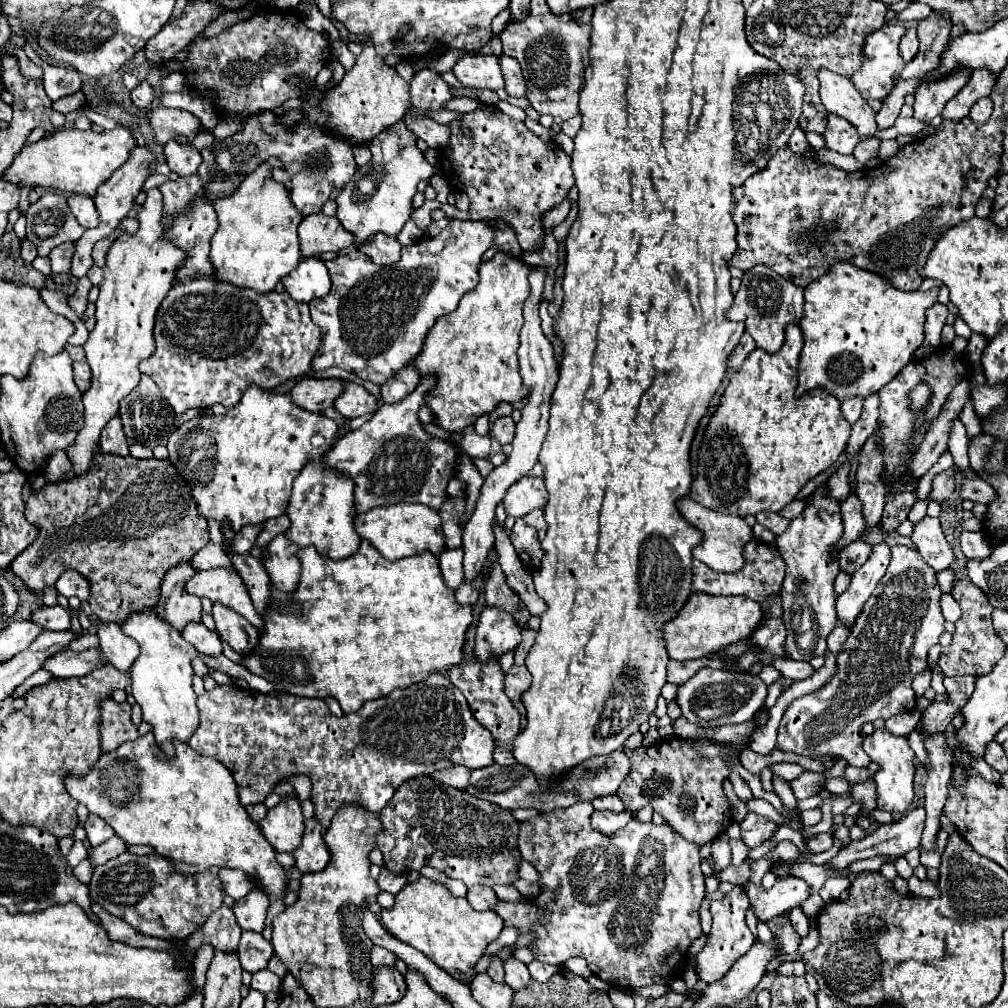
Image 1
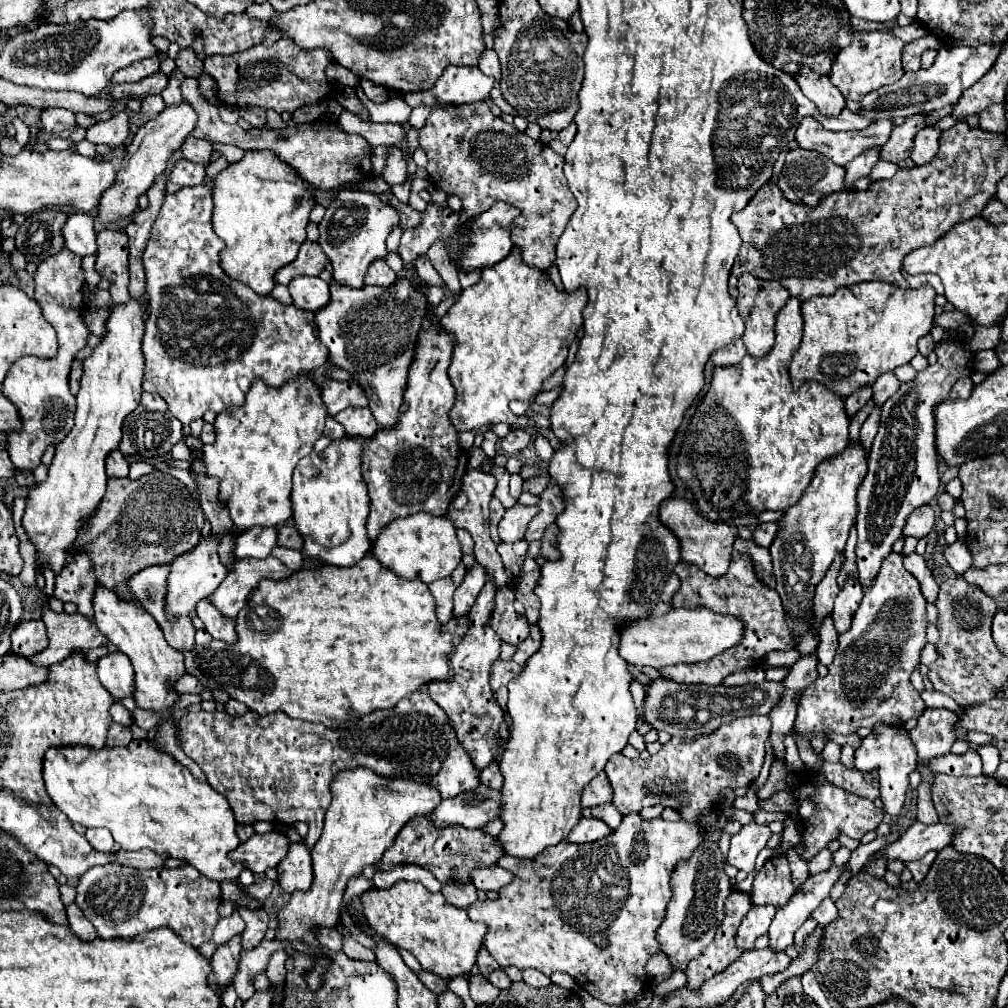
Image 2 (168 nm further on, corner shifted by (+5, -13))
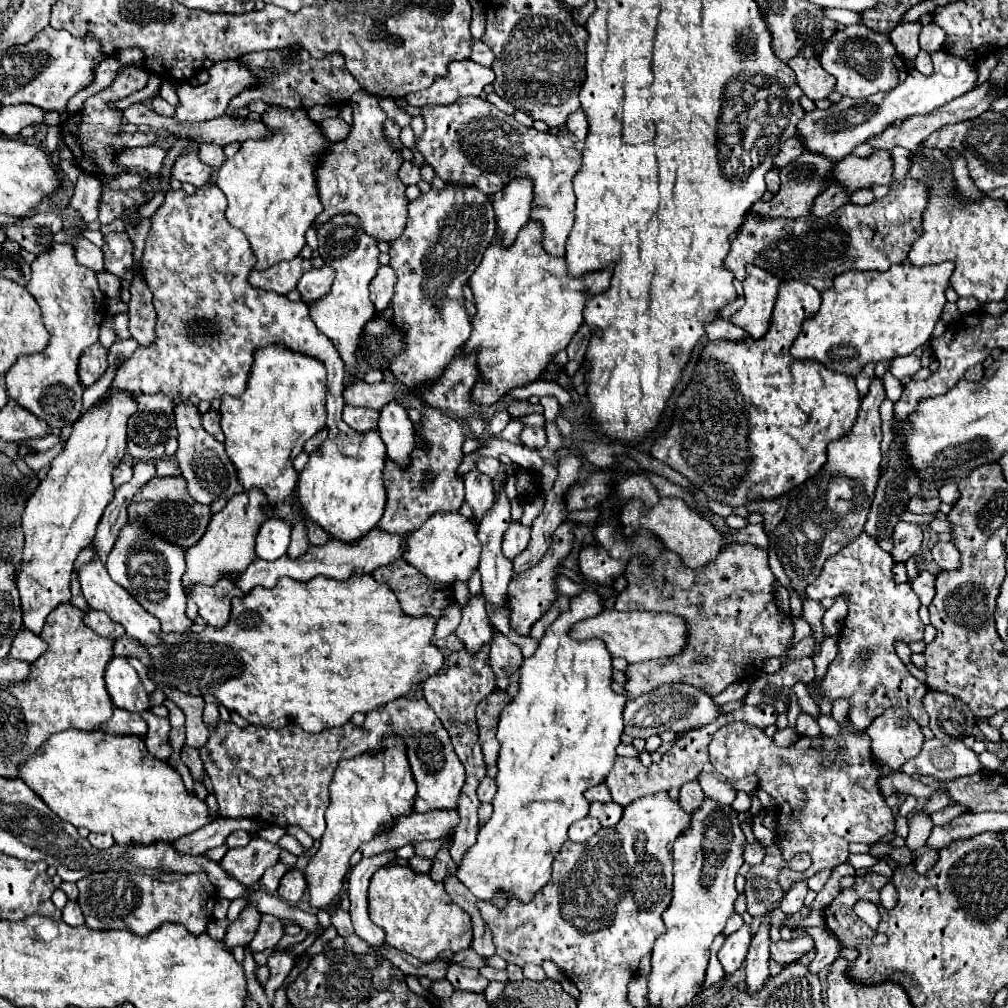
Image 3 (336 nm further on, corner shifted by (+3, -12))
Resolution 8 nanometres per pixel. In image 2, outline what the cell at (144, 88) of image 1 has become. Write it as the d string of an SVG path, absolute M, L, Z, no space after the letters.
M150 95L150 97L144 97L142 99L142 113L146 115L146 119L152 119L154 115L162 113L166 107L162 95Z

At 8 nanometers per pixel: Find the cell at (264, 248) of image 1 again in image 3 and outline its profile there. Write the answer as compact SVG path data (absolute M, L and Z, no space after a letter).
M272 108L262 122L276 134L266 140L246 140L216 172L216 186L228 198L228 222L242 230L256 256L256 270L296 258L306 246L306 230L322 212L314 184L314 168L328 140L304 110Z

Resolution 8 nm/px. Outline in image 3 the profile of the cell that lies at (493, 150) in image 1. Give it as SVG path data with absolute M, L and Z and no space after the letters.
M460 98L452 106L424 106L422 118L426 130L416 140L416 148L426 158L446 184L476 186L480 192L492 196L514 178L528 178L534 182L534 200L530 222L542 226L542 246L550 256L564 256L564 244L574 224L574 192L572 174L582 164L582 154L568 142L560 144L554 136L526 128L500 112L482 98Z

